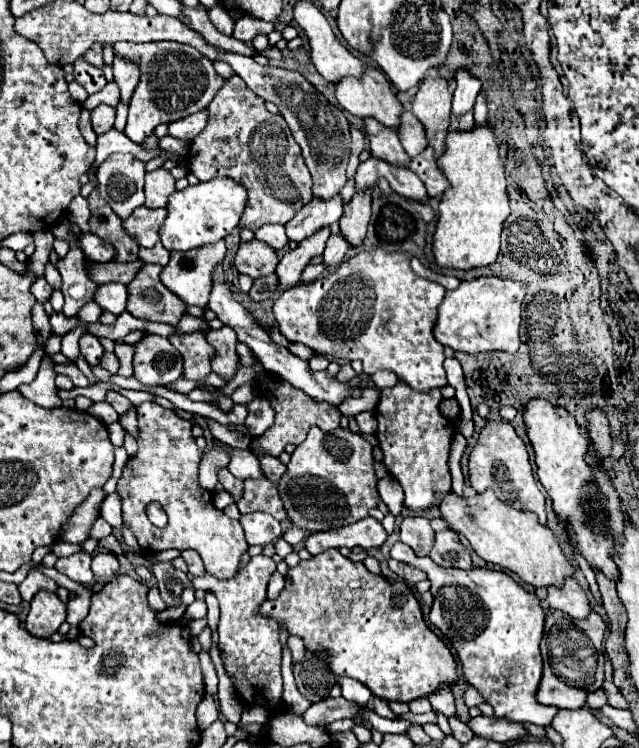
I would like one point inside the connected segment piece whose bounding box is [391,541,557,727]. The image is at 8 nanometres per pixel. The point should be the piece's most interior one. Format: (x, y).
(495, 626)

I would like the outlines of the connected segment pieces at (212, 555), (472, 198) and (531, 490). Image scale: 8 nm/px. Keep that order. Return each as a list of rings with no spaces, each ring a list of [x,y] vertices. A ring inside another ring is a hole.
[[[141,403],[137,407],[139,417],[139,451],[127,461],[123,475],[117,483],[117,493],[123,499],[123,519],[133,529],[137,543],[147,553],[159,553],[165,549],[193,549],[201,555],[205,571],[217,579],[229,579],[237,573],[241,555],[249,549],[241,523],[229,519],[213,505],[213,495],[199,487],[197,465],[203,451],[197,447],[191,435],[191,423],[179,417],[175,411],[163,409],[157,403]],[[157,501],[163,505],[169,525],[159,529],[149,523],[145,507]]]
[[[475,125],[469,131],[451,129],[447,133],[447,151],[437,159],[437,163],[451,181],[451,189],[443,193],[439,203],[439,223],[433,237],[437,265],[467,271],[495,263],[503,221],[509,217],[511,209],[499,143],[495,141],[491,125]]]
[[[491,419],[485,423],[473,445],[473,451],[469,453],[467,471],[469,471],[467,479],[477,493],[493,489],[495,495],[507,505],[523,511],[533,511],[539,515],[539,523],[545,523],[545,497],[539,491],[537,481],[533,477],[525,443],[517,437],[509,421]]]

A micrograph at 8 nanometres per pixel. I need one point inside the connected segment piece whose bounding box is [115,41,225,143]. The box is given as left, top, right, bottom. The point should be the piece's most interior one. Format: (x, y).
(172, 86)

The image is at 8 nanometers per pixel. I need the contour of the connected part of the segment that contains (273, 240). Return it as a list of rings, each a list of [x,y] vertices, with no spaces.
[[[265,225],[265,227],[259,227],[259,229],[255,231],[255,237],[257,237],[259,241],[269,243],[275,251],[283,249],[283,247],[289,243],[283,225]]]

